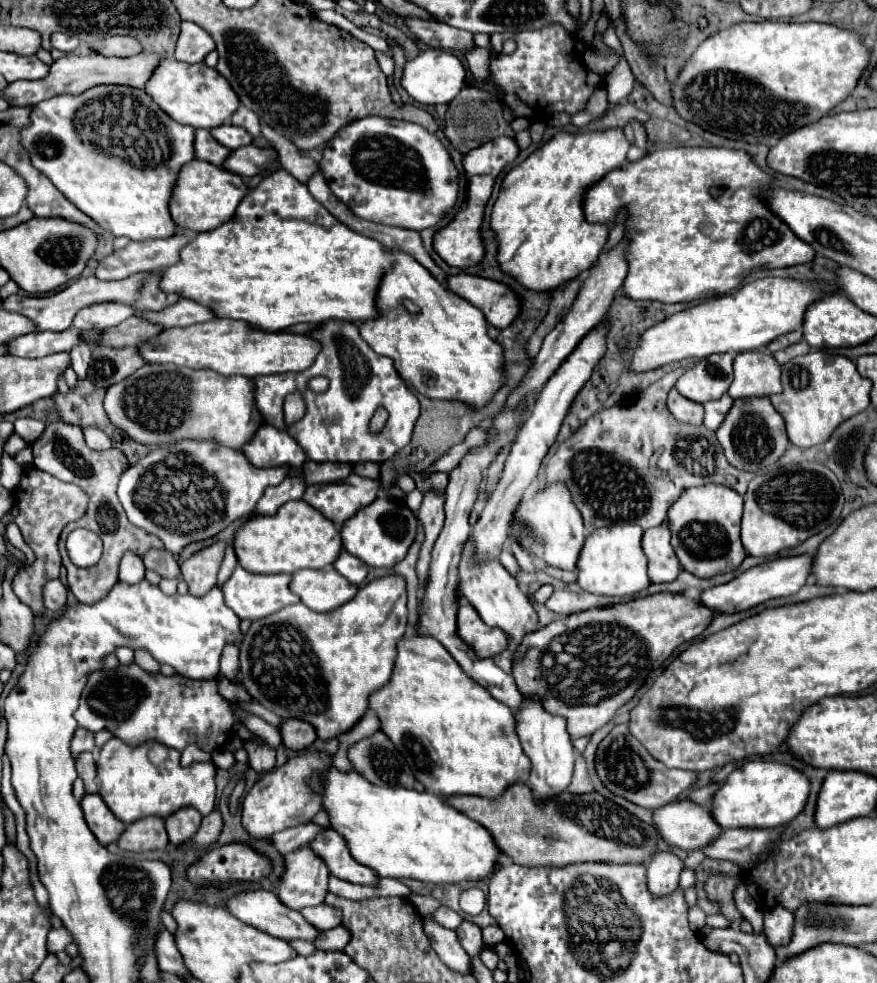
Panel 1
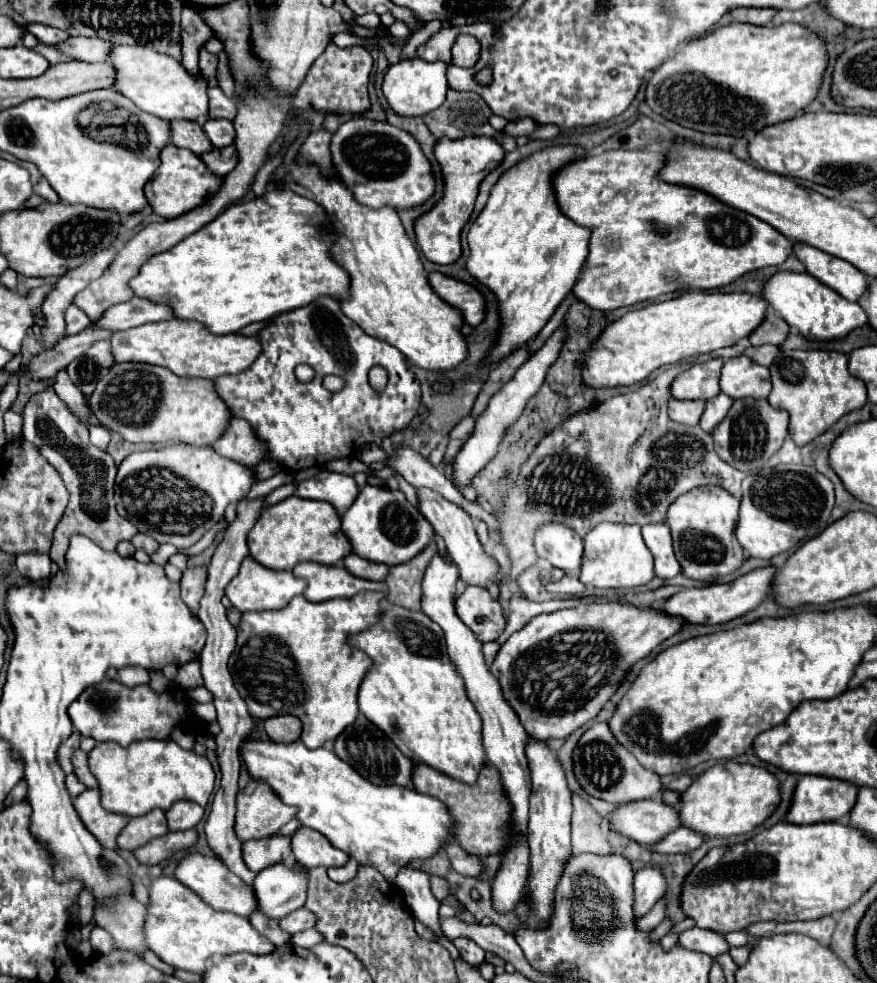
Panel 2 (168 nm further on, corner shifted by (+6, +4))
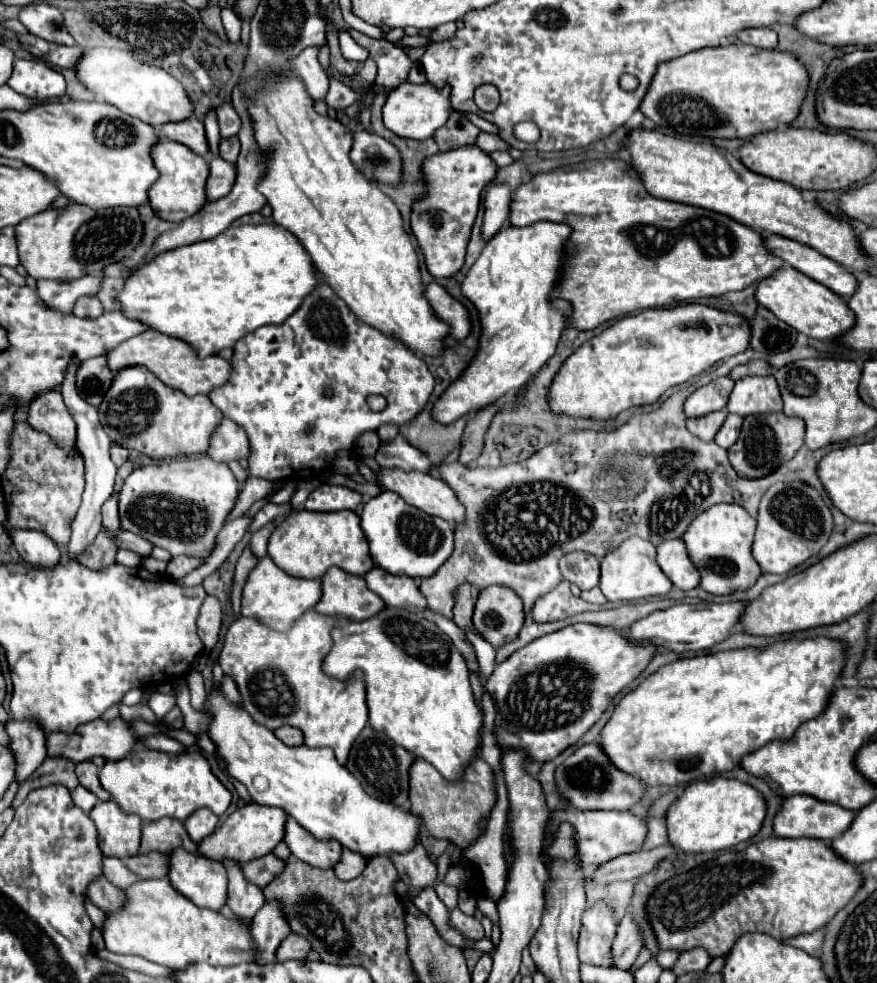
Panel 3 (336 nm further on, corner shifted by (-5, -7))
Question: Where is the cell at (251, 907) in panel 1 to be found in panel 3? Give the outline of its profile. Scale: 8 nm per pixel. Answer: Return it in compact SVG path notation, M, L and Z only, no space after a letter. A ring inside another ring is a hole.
M185 849L171 851L171 865L169 865L169 881L171 885L191 899L197 907L219 911L223 905L227 905L227 871L221 861L205 859L201 853L189 853Z

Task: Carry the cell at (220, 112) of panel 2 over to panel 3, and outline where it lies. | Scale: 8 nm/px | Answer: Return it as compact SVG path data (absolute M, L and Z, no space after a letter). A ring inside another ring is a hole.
M221 103L217 107L217 119L219 119L219 129L221 129L221 137L231 137L237 135L241 129L241 119L235 113L231 103Z

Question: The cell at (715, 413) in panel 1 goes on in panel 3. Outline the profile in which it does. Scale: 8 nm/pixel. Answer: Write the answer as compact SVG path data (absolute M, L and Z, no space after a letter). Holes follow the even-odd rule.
M729 413L727 419L725 419L725 423L721 425L721 429L719 429L717 435L715 435L715 443L721 445L723 449L729 449L729 447L737 441L737 437L739 437L741 423L743 423L743 417L741 417L741 415Z

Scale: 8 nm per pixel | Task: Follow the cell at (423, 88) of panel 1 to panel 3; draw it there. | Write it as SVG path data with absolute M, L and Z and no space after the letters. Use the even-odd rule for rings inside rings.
M405 81L389 93L387 103L383 107L383 123L387 129L391 129L399 137L427 139L435 133L435 129L445 125L445 121L449 119L449 111L451 111L451 105L449 105L449 87L447 85L437 89L435 85L429 85L429 81L425 81L421 85Z

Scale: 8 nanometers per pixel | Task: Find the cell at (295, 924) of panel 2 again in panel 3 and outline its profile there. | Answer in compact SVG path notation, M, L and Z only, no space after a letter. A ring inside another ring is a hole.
M289 933L277 949L277 961L305 959L309 951L311 951L311 945L309 945L309 941L305 941L305 937L301 937L297 933Z

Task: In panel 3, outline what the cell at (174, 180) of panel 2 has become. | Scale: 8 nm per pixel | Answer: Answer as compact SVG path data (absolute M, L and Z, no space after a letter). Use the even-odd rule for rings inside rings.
M163 139L153 147L153 163L161 173L157 183L149 189L149 205L155 211L155 215L161 217L163 221L181 223L193 217L197 211L201 211L201 207L207 203L207 195L205 195L207 161L195 155L185 145Z

